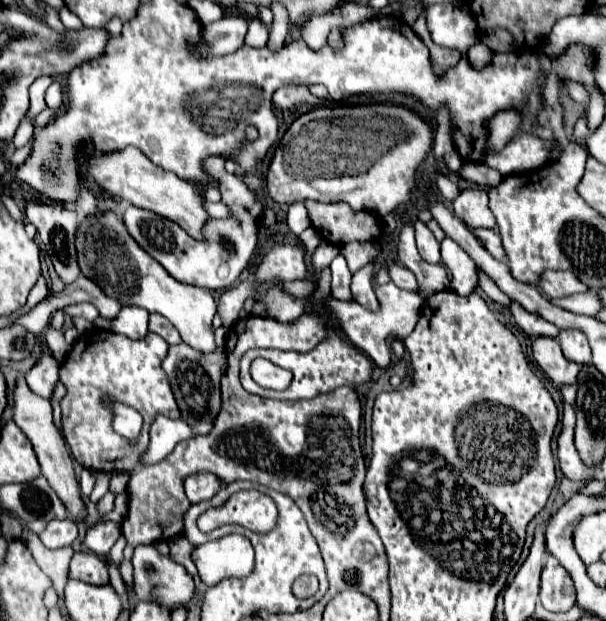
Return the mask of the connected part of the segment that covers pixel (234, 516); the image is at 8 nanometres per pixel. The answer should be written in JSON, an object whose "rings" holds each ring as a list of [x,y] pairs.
{"rings":[[[250,490],[236,492],[222,506],[210,508],[204,514],[200,514],[198,528],[202,532],[210,532],[212,528],[234,522],[252,532],[268,532],[276,524],[276,518],[278,518],[276,504],[268,496]]]}

